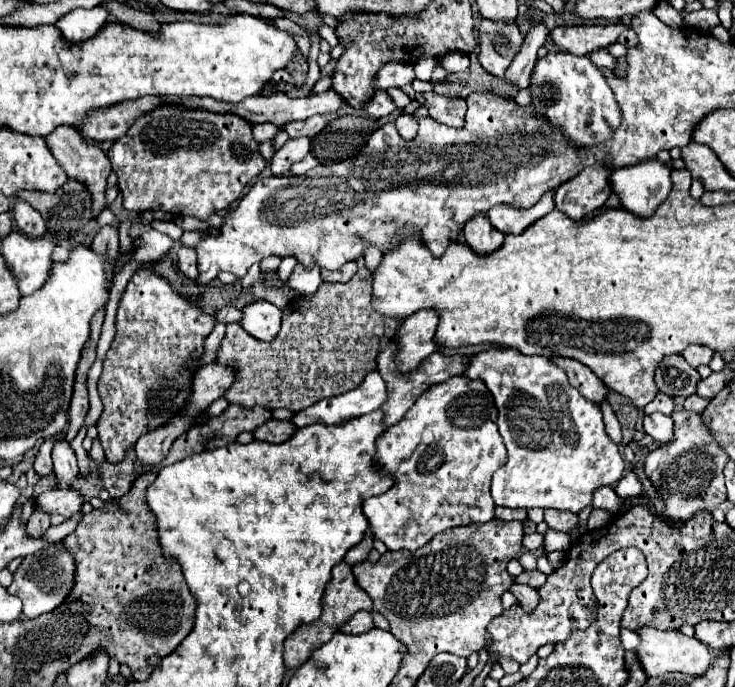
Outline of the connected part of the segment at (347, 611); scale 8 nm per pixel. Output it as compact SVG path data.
M343 560L333 568L333 576L325 588L323 594L323 612L321 618L311 622L311 624L301 624L293 634L289 634L289 638L285 640L285 648L283 648L283 658L285 658L285 666L287 668L299 668L313 650L317 650L317 646L323 646L325 642L329 642L329 638L341 628L341 622L347 622L357 610L367 610L371 612L371 598L369 594L357 584L355 576L353 576L353 568Z

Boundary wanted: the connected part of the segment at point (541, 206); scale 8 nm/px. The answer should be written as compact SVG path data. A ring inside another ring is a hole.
M549 190L549 194L543 194L541 200L531 208L517 208L517 206L509 206L509 204L497 204L489 210L489 220L503 234L521 234L521 230L525 230L535 220L543 218L547 212L551 212L555 208L553 194L555 192Z

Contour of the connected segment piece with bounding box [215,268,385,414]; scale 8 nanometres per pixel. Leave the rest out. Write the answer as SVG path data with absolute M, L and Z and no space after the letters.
M359 268L349 282L323 282L317 292L289 302L282 310L282 320L281 334L271 342L253 338L239 324L227 326L215 362L235 370L235 382L223 394L229 404L287 408L297 414L323 398L357 388L369 372L377 370L385 320L369 310L367 268Z

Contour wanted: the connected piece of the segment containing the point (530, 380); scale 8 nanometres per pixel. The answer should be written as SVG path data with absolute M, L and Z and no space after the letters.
M515 348L485 350L471 358L471 366L465 372L469 378L481 378L493 394L499 410L499 434L507 446L509 460L493 474L491 494L497 506L507 508L557 508L569 512L581 512L591 504L591 496L599 486L615 484L625 470L625 460L619 454L617 444L607 436L601 410L589 404L571 384L567 384L565 372L551 360L541 356L525 356Z

